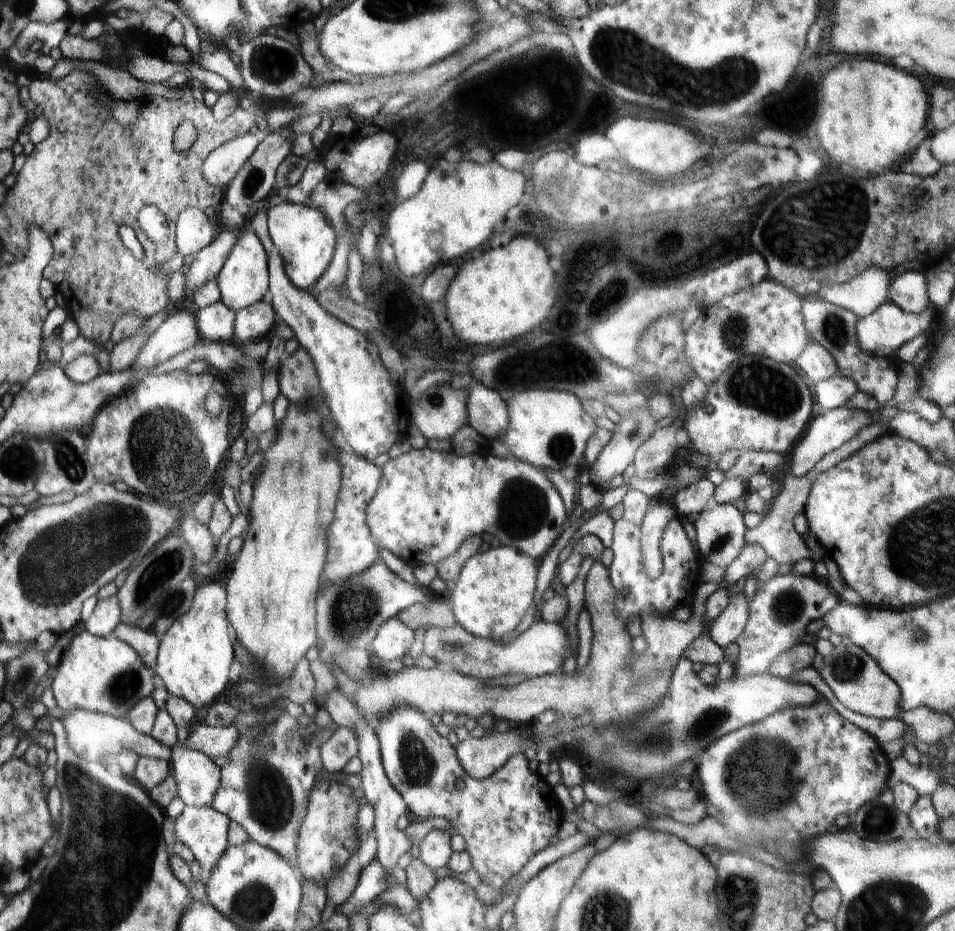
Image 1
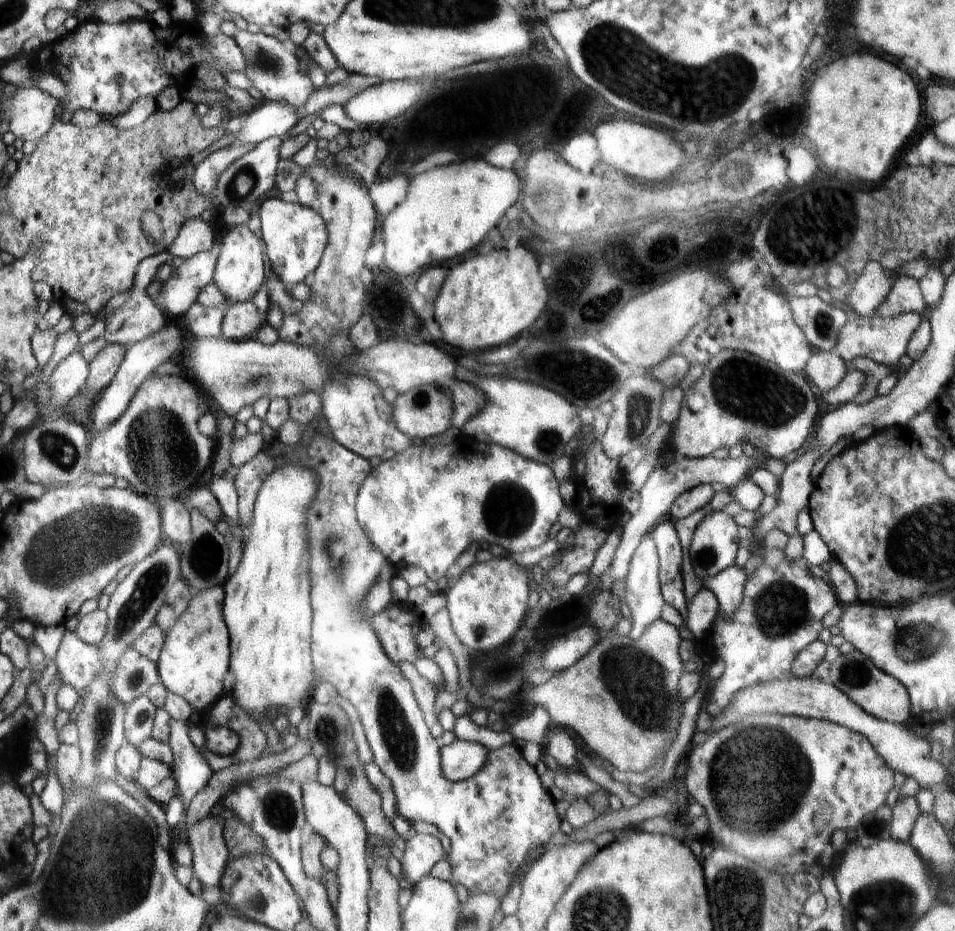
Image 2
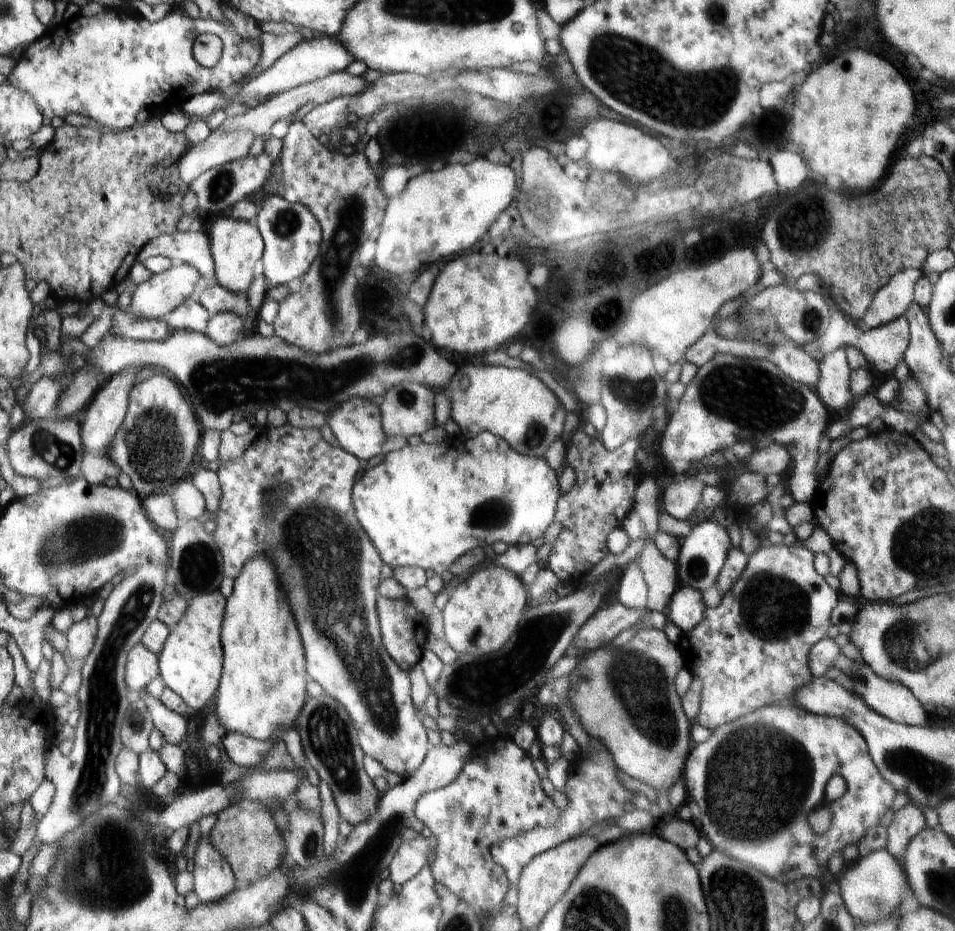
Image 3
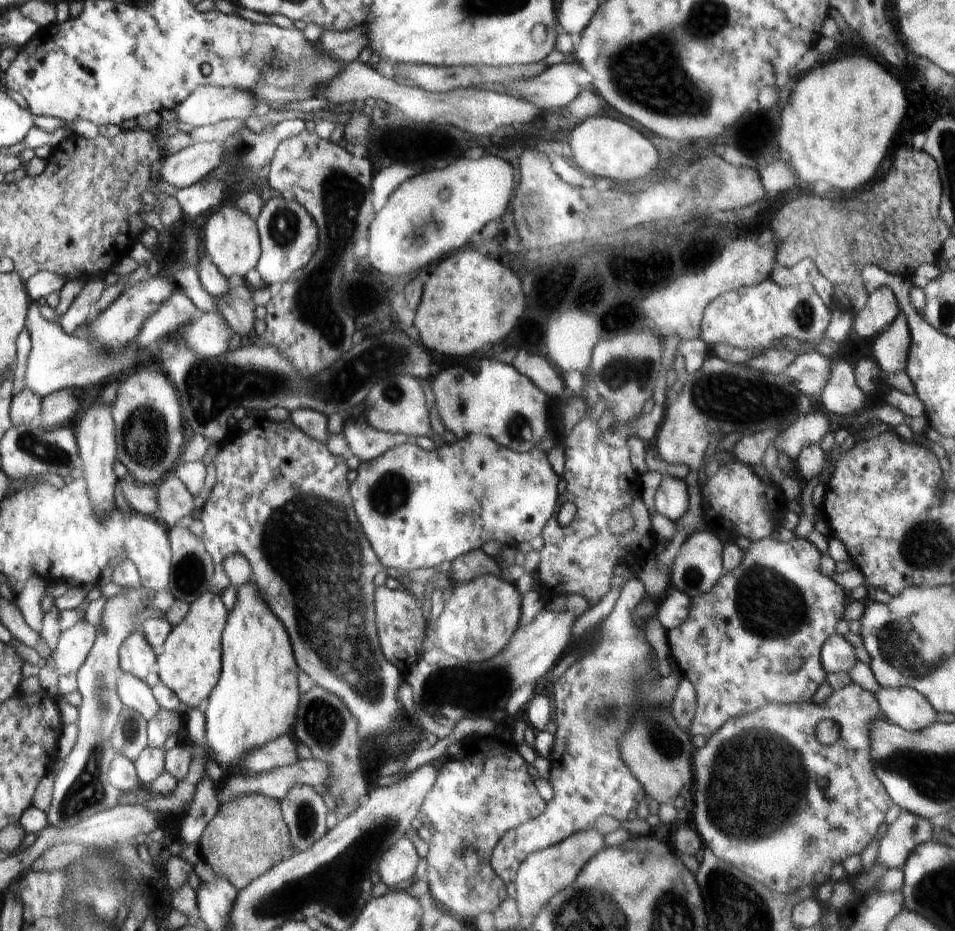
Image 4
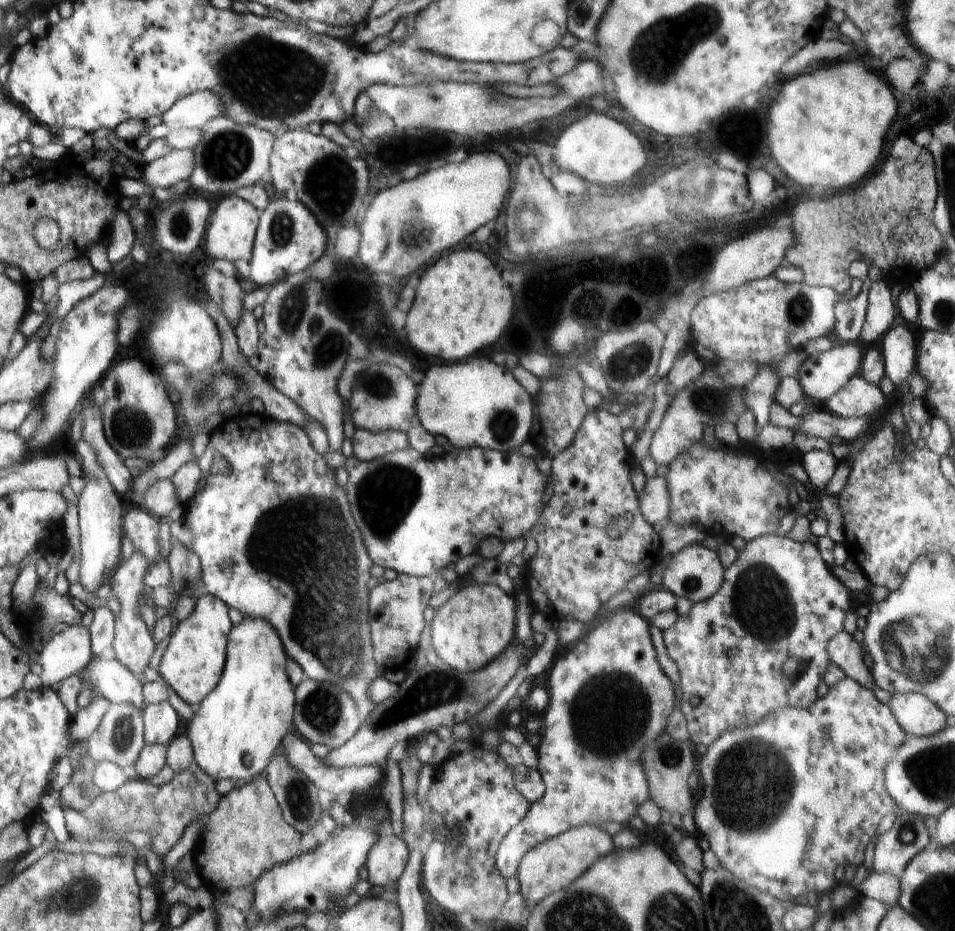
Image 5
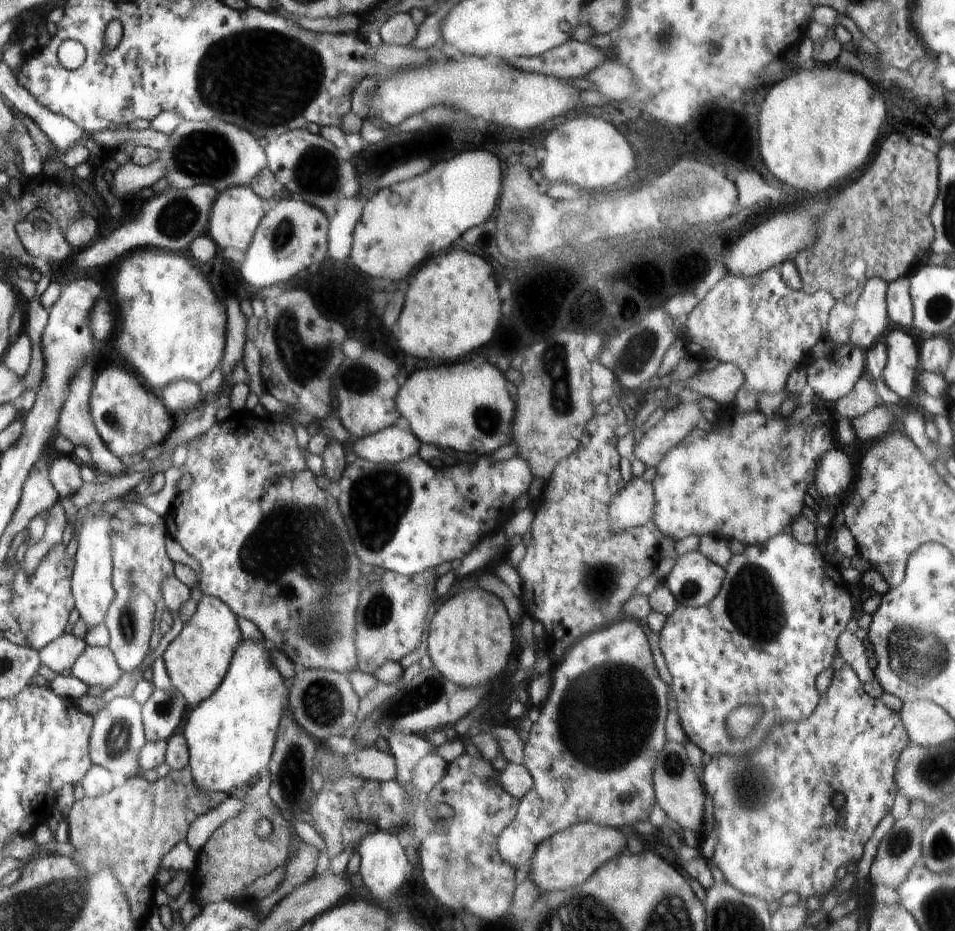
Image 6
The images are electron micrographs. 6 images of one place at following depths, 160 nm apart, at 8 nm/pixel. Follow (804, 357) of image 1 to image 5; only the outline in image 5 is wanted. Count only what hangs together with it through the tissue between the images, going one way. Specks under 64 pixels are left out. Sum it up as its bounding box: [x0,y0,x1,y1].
[826,374,885,417]

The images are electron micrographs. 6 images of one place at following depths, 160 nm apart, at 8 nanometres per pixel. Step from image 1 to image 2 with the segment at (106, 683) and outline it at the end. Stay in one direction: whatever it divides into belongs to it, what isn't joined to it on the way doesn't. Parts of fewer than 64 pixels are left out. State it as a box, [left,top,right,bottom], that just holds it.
[55,632,160,707]

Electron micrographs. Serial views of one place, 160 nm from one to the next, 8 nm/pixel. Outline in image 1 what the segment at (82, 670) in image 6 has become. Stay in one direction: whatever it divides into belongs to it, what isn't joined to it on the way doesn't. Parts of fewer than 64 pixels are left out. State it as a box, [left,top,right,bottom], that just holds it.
[170,744,221,807]

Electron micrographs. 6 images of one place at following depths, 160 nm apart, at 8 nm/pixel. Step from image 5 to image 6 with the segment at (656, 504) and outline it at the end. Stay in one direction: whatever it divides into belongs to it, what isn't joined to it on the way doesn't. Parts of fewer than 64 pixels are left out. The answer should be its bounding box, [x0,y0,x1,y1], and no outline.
[607,477,654,532]

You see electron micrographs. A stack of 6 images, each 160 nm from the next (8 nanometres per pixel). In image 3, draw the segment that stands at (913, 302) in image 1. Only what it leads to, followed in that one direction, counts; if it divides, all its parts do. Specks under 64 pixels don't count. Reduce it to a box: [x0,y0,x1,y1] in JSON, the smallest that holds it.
[861,269,918,329]

